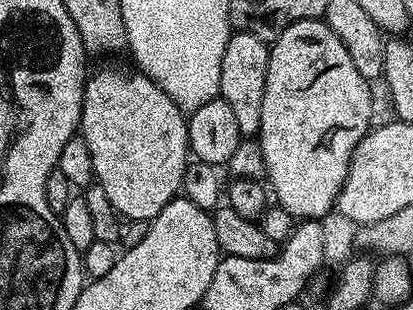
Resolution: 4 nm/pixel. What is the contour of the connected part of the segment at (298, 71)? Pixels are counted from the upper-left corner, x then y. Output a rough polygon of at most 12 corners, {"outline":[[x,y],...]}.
{"outline":[[322,19],[267,54],[257,139],[278,207],[336,207],[372,85]]}

